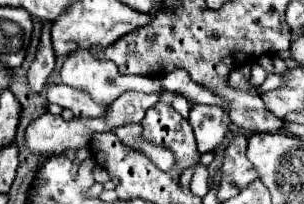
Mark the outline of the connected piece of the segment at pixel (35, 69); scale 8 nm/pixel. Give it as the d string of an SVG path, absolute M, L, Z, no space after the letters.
M51 23L43 25L43 33L41 33L41 43L39 43L39 51L35 61L29 67L27 79L29 79L29 89L31 91L41 91L47 77L51 75L55 67L55 51L51 51Z

